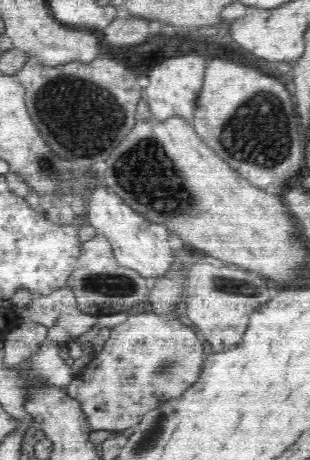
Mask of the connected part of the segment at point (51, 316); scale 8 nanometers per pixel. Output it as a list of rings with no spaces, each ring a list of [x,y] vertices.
[[[62,286],[52,291],[52,293],[40,294],[32,293],[30,305],[26,305],[24,311],[16,311],[19,323],[36,322],[48,328],[47,338],[61,343],[70,338],[82,339],[82,335],[88,331],[97,320],[97,315],[92,315],[80,311],[75,300],[75,295],[69,286]]]

